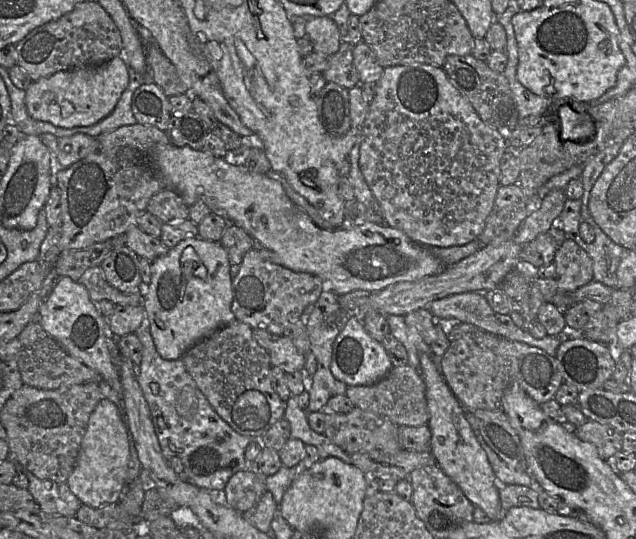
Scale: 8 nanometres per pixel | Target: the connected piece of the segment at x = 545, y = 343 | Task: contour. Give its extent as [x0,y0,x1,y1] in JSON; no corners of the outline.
[426,292,564,356]

